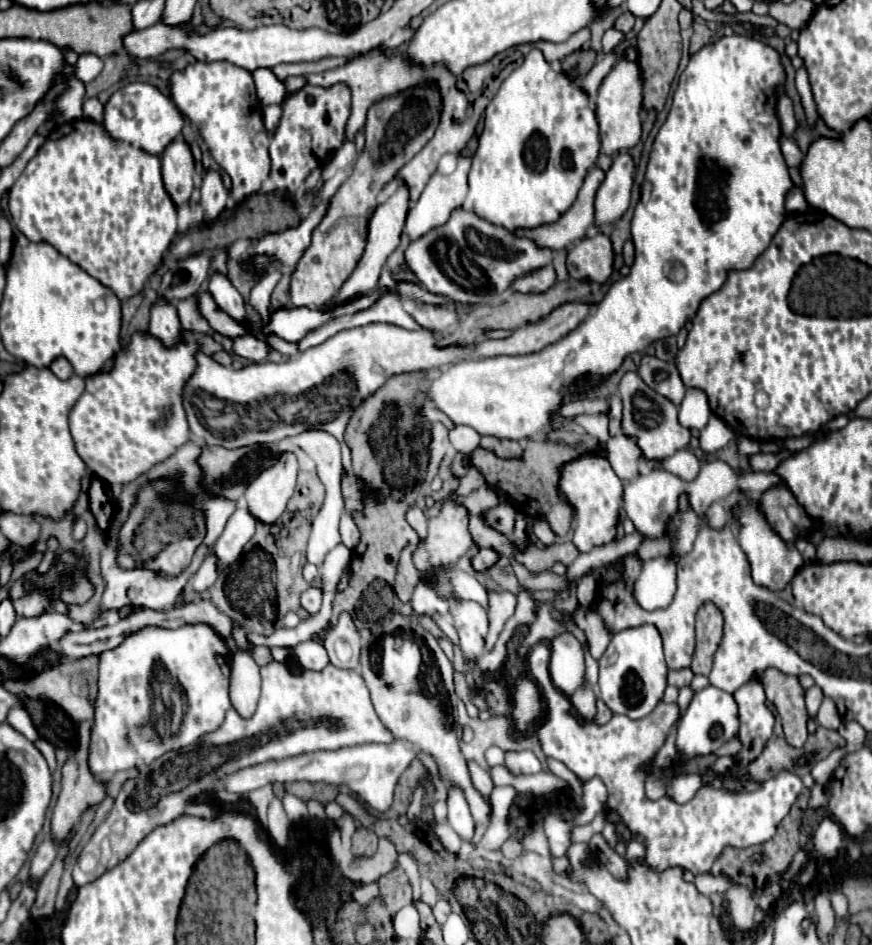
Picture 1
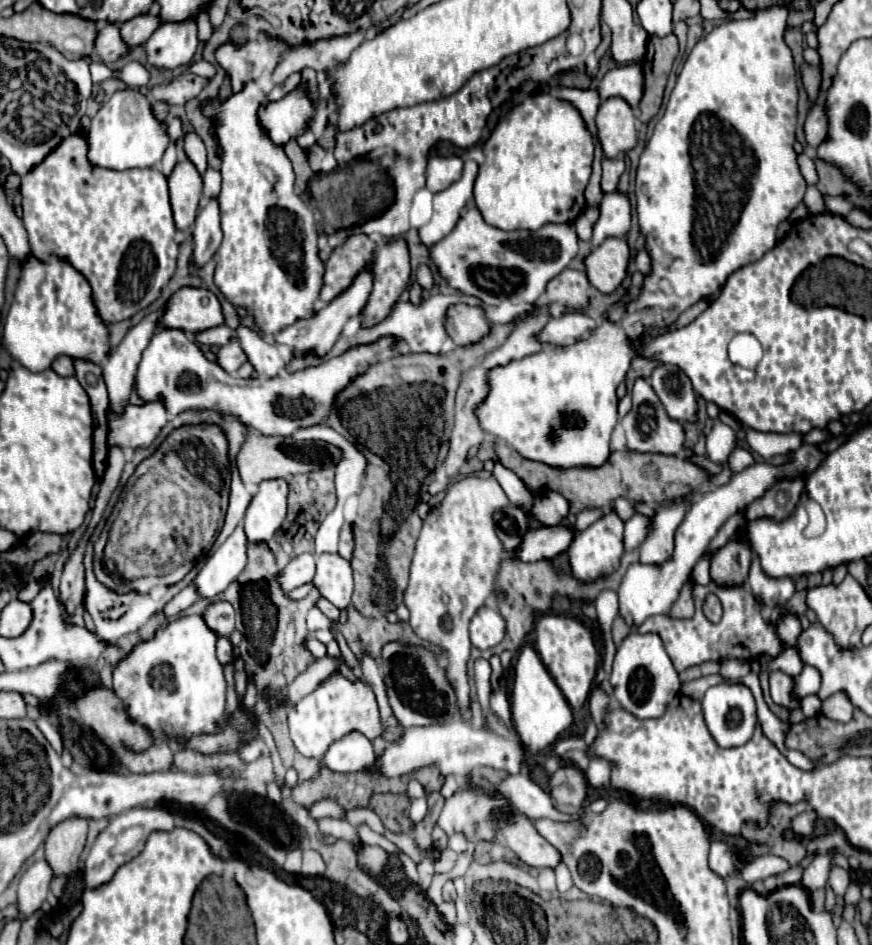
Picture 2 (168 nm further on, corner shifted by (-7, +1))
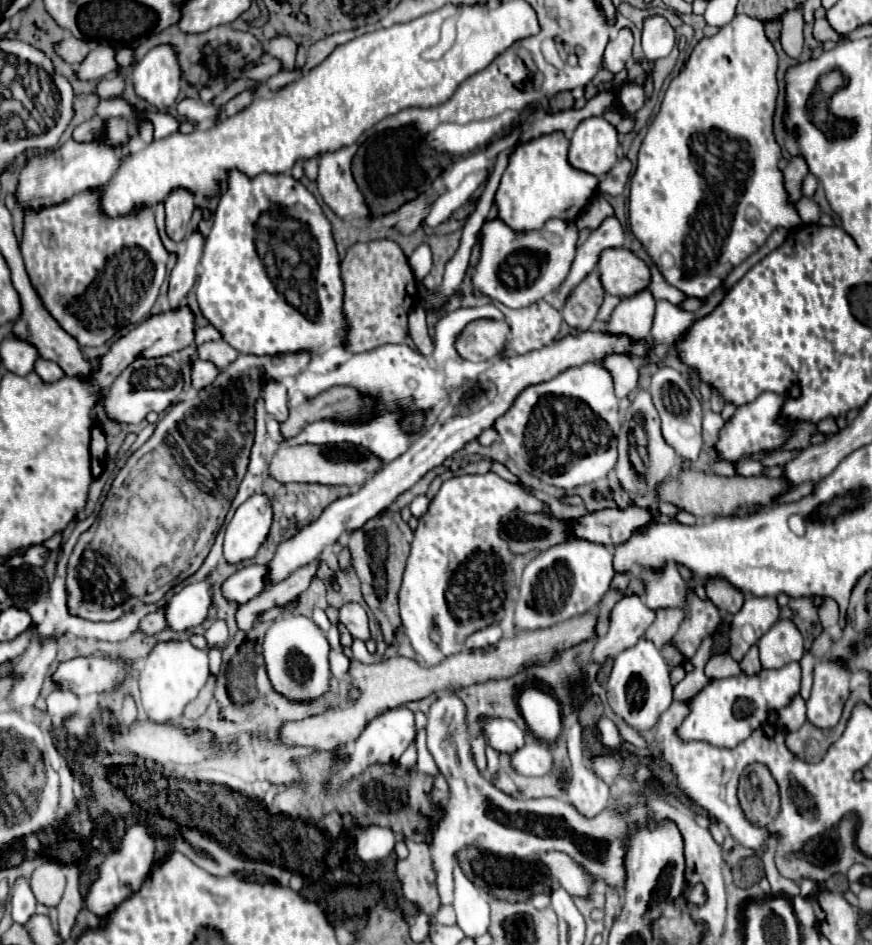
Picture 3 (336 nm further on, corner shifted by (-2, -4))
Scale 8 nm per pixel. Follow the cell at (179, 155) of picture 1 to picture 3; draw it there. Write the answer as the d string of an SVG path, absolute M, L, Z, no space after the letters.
M173 189L173 193L167 195L165 225L167 225L167 235L173 241L179 243L187 235L193 209L195 209L195 195L189 193L187 189Z

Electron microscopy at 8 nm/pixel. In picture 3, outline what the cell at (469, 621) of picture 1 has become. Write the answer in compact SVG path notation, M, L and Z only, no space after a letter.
M489 625L485 629L479 629L477 633L471 633L465 641L467 649L483 649L489 645L495 645L503 637L503 629L499 625Z

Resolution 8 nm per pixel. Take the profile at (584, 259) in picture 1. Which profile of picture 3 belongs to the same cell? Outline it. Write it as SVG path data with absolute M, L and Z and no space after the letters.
M605 249L597 263L599 279L605 293L615 297L629 297L649 285L649 267L629 249Z

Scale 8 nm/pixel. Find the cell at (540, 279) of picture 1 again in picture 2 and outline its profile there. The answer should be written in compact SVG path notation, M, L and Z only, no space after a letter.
M566 268L566 272L560 272L554 280L550 280L546 296L556 306L564 306L570 310L586 310L590 306L588 288L590 280L586 272Z

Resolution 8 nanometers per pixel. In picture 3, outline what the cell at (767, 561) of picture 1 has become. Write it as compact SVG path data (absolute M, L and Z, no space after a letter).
M747 597L743 607L731 619L729 655L741 663L749 647L779 619L779 605L769 597Z

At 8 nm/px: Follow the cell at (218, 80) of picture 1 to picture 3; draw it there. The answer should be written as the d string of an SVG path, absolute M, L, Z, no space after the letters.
M237 169L229 173L227 189L219 197L199 269L197 301L201 313L239 353L275 355L311 349L313 355L321 355L333 345L343 345L343 283L331 225L315 197L291 175L261 173L261 177L249 179L245 173L237 173Z

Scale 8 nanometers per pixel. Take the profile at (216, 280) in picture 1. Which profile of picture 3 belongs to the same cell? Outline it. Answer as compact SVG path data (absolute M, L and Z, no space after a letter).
M269 381L265 389L261 389L265 407L269 413L273 413L279 421L287 419L287 391L281 381Z

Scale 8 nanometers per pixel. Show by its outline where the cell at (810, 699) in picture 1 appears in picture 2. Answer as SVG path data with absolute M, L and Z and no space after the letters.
M814 694L800 700L800 710L802 710L802 714L804 714L806 718L818 716L818 714L820 714L820 706L822 706L822 700L820 700L818 696L814 696Z

